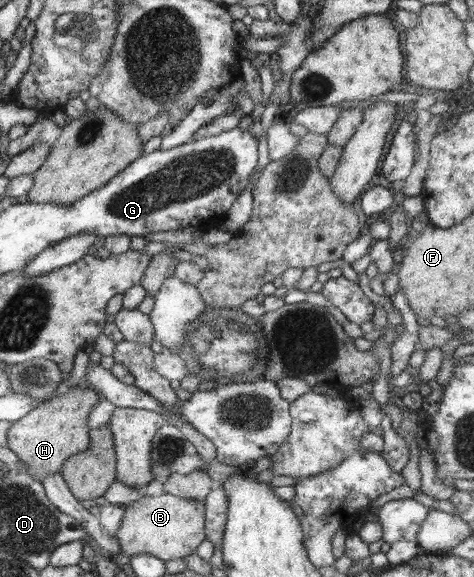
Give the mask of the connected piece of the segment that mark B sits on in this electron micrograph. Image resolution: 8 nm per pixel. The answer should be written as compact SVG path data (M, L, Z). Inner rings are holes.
M164 493L161 496L146 496L125 507L122 523L116 539L123 554L131 557L149 553L163 561L179 559L192 554L206 539L205 504L201 500L177 497Z

